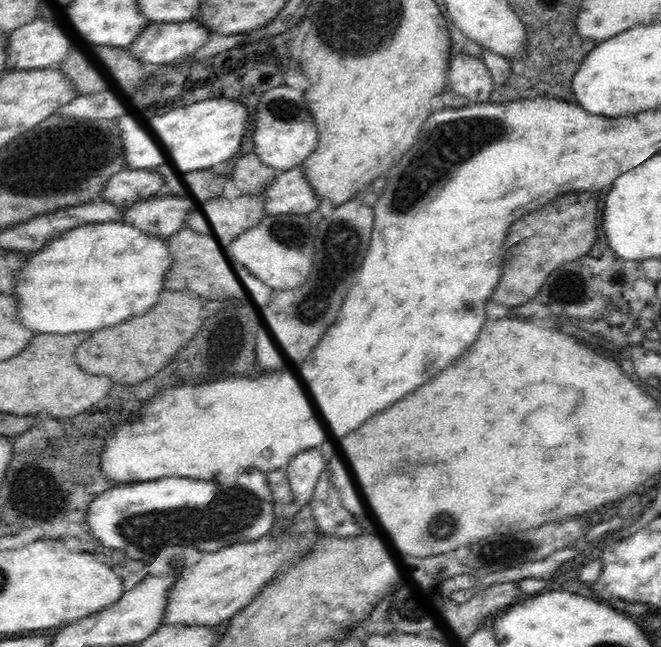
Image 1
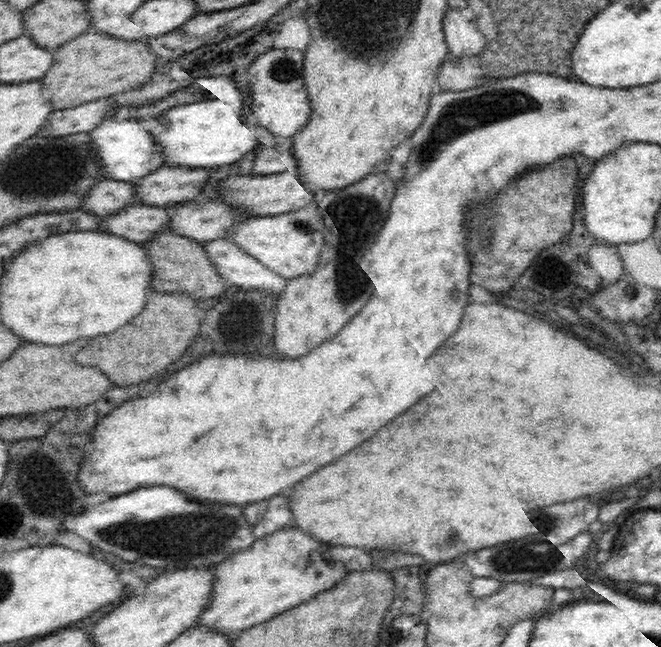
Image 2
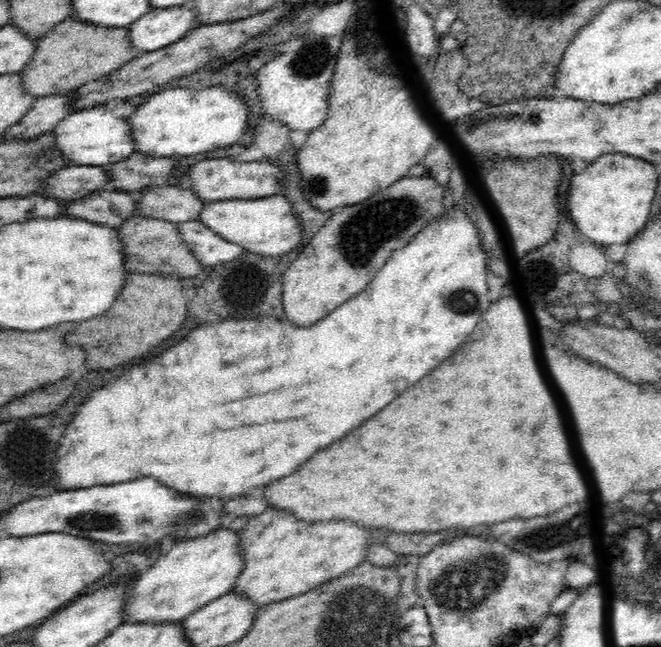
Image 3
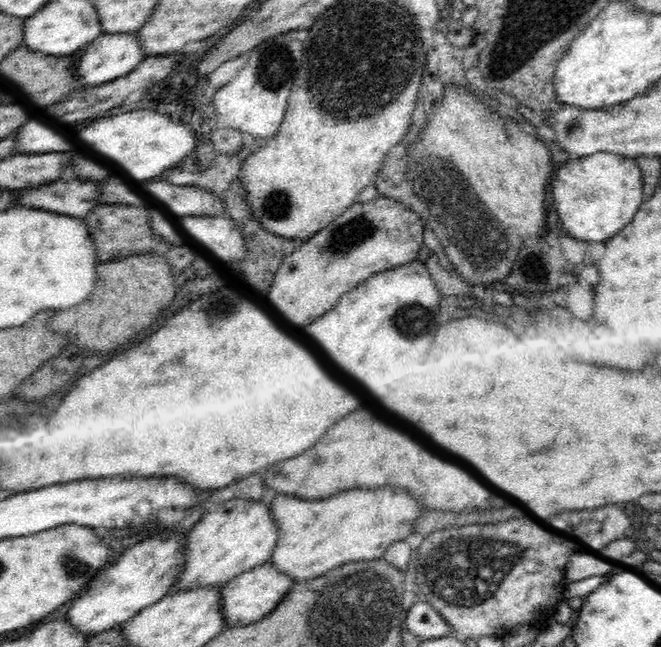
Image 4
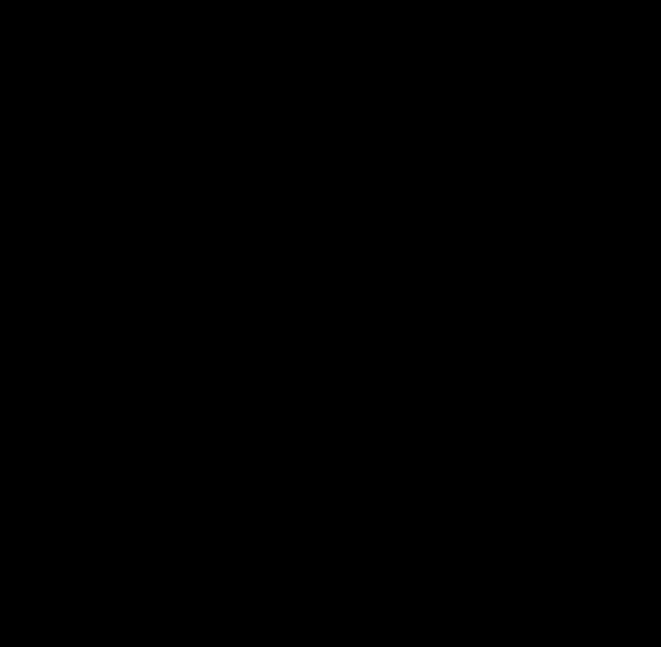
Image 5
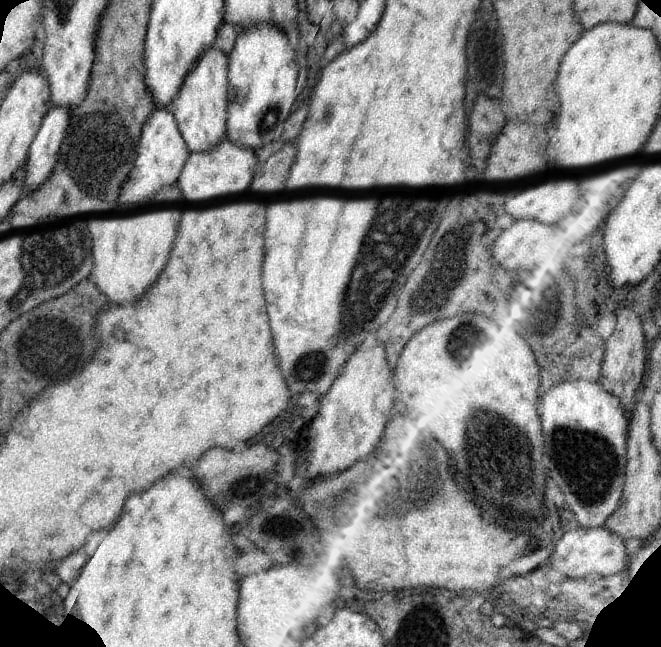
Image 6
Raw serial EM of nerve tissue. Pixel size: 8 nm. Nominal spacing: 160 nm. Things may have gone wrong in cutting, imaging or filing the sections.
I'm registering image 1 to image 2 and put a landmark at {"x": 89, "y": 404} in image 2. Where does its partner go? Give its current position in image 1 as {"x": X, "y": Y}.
{"x": 78, "y": 396}

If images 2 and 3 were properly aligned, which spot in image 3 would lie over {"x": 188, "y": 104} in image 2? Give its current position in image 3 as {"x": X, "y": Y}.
{"x": 193, "y": 88}

